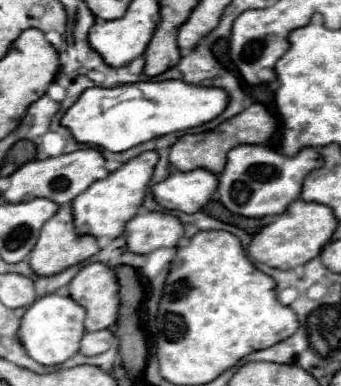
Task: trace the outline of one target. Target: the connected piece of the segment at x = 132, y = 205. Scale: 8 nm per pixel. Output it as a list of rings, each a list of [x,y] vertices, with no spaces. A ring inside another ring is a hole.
[[[157,151],[141,153],[139,157],[127,161],[117,171],[109,173],[105,179],[95,181],[87,191],[83,191],[79,197],[75,197],[73,199],[73,217],[75,217],[77,233],[93,235],[93,237],[107,237],[107,239],[121,237],[125,233],[127,219],[131,219],[143,205],[147,185],[151,181],[157,161],[159,161]]]

